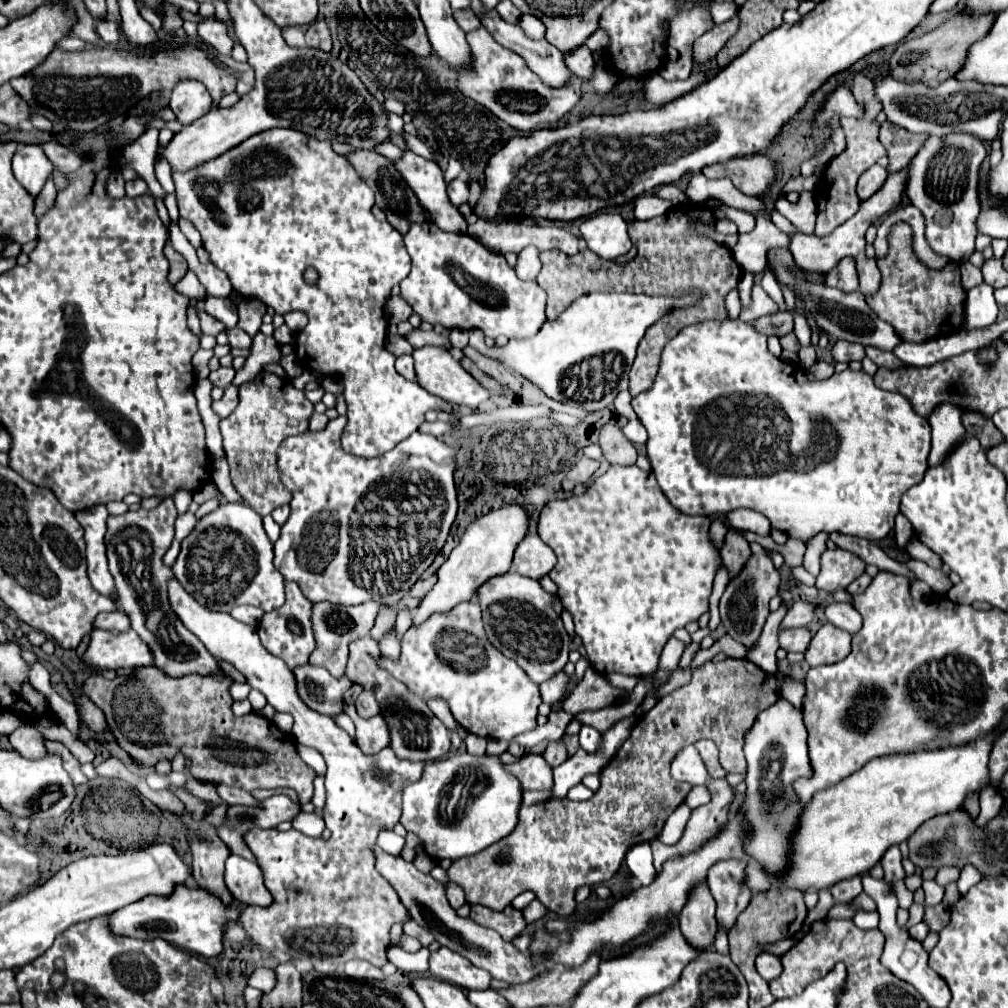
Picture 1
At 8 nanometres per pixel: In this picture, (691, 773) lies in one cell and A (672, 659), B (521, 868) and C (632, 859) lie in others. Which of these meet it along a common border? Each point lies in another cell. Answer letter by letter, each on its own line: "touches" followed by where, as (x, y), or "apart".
A: apart
B: touches (670, 766)
C: apart

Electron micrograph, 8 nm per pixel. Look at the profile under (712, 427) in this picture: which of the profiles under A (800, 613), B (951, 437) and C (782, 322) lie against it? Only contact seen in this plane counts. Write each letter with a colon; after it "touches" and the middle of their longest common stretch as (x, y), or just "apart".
A: apart
B: touches (931, 442)
C: touches (759, 332)

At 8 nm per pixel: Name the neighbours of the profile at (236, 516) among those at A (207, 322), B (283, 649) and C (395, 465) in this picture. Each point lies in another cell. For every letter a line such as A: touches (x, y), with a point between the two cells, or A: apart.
A: apart
B: touches (282, 602)
C: touches (275, 565)

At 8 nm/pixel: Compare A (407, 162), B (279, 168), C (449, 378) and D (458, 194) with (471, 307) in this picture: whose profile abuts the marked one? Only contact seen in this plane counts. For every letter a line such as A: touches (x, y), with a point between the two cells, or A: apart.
A: touches (443, 229)
B: touches (409, 256)
C: apart
D: apart

